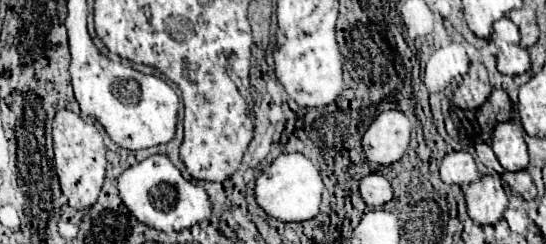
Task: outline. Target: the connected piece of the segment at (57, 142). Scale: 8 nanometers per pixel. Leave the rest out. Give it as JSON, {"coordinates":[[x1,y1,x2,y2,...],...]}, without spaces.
{"coordinates":[[60,109,54,117,54,165,60,179,62,195,76,211,88,211,104,185,106,175,106,145,94,121,70,109]]}

